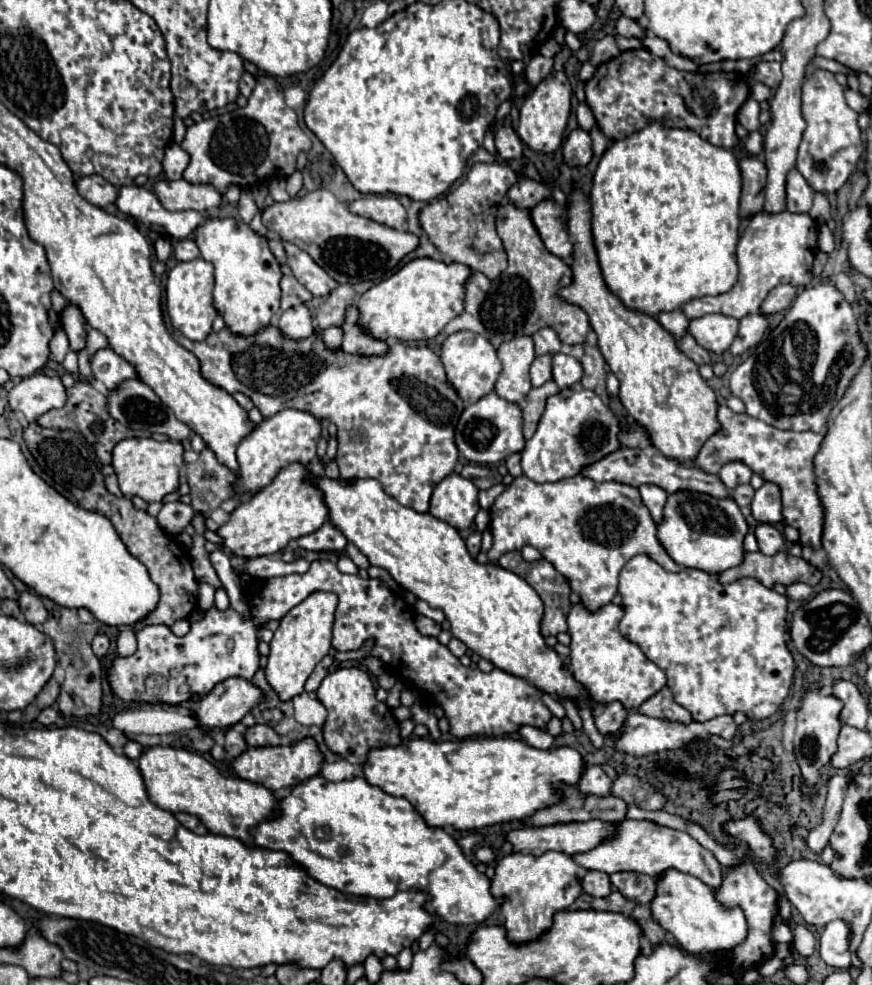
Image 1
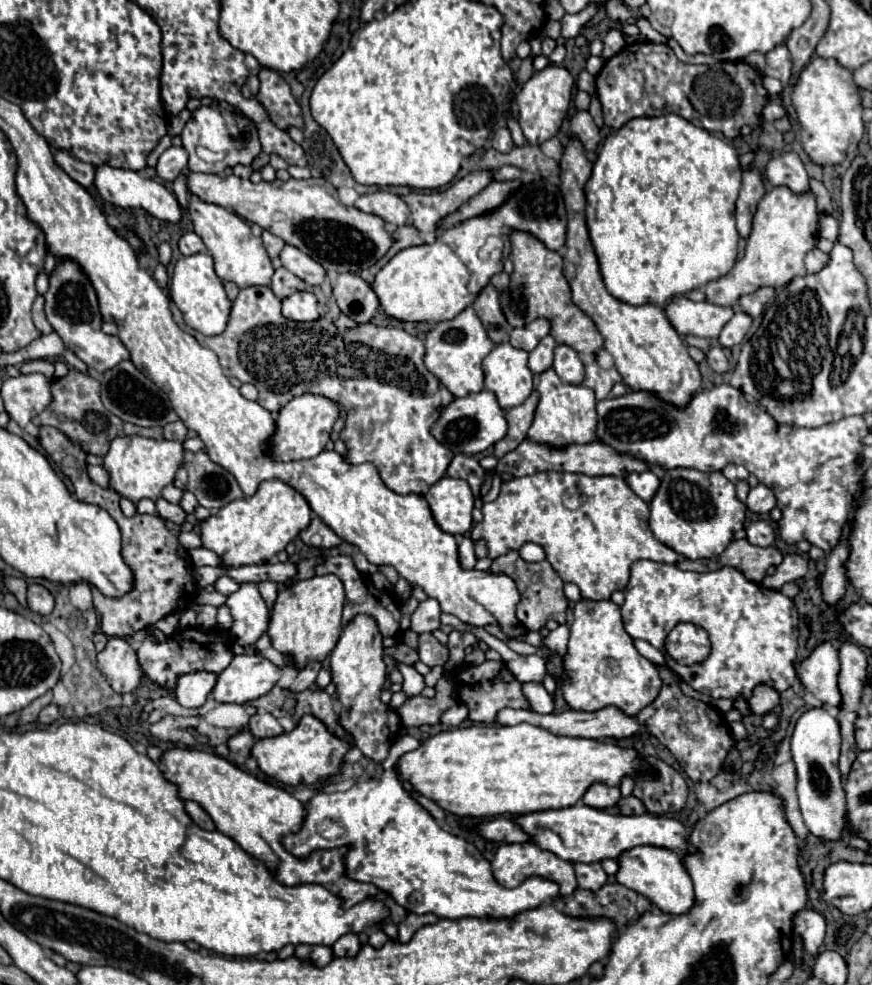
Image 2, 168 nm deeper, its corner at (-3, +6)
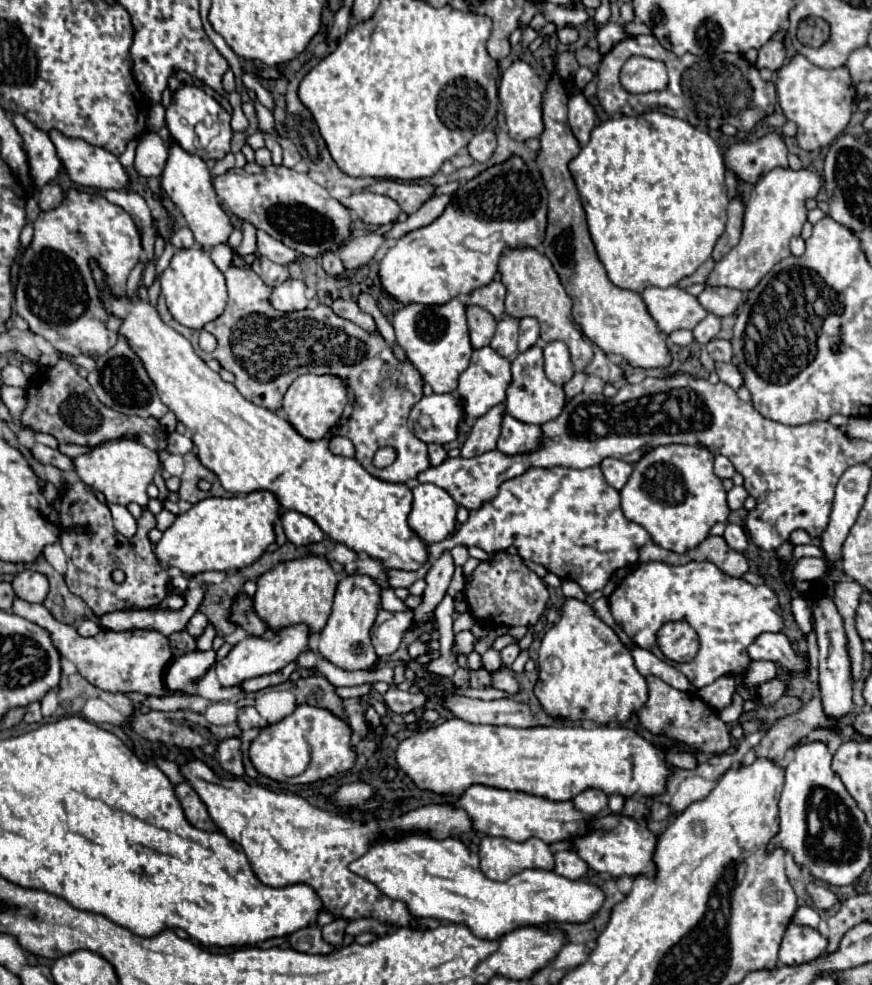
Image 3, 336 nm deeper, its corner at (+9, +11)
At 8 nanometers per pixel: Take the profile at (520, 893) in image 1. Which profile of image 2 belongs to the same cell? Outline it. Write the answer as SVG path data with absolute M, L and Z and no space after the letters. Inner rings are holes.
M527 841L527 843L507 843L507 845L501 845L501 847L497 849L493 861L491 861L491 869L493 869L495 881L501 883L503 887L517 887L517 885L521 885L525 879L535 877L535 875L559 883L563 897L571 895L573 889L577 887L573 863L559 859L555 853L543 851L543 849L539 849L535 843L529 843L529 841Z

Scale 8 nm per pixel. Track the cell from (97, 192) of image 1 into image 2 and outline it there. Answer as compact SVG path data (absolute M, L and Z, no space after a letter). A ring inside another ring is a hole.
M55 151L55 163L73 179L77 181L81 187L91 189L93 187L93 175L95 175L95 167L83 161L77 161L69 151Z

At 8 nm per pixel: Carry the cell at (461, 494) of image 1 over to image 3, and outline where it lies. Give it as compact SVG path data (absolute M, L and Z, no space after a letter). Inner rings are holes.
M417 484L413 488L413 508L409 526L427 542L445 540L455 530L457 502L451 494L435 484Z

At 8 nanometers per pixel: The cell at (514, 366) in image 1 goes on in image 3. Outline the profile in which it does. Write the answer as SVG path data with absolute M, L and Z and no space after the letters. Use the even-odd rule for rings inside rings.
M491 346L477 348L471 356L469 368L459 376L459 388L457 388L457 394L465 400L467 418L475 420L475 418L483 416L489 408L501 404L507 398L507 388L509 388L511 380L513 380L511 378L511 362L507 358L503 358Z

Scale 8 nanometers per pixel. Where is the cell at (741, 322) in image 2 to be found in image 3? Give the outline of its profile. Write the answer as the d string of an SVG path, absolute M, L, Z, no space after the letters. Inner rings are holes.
M707 314L707 318L701 320L701 324L697 324L697 328L693 330L693 336L699 344L707 344L713 338L717 338L719 332L721 332L721 318L715 314Z

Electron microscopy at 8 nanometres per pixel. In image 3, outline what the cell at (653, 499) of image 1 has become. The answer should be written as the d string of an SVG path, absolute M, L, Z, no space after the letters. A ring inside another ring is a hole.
M609 458L609 460L603 460L601 464L601 470L605 474L605 480L615 488L615 490L621 490L629 476L633 474L633 464L629 462L623 462L623 460L617 460L617 458Z

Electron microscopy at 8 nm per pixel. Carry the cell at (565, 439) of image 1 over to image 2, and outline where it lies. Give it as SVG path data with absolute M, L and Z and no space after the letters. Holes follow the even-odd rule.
M545 369L545 373L537 375L535 393L539 395L539 403L535 407L533 423L529 427L529 439L537 443L547 443L553 447L565 447L571 443L591 443L597 441L597 413L595 413L595 393L583 385L567 385L559 381L553 369Z

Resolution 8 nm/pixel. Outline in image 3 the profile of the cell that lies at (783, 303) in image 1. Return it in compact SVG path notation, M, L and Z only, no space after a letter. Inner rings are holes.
M705 288L697 300L707 308L707 312L717 314L721 318L731 316L743 304L743 292L733 288Z

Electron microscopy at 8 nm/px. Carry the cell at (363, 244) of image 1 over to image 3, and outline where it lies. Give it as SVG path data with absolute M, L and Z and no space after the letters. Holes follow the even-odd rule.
M247 164L245 168L231 168L213 178L217 198L237 218L251 222L255 228L267 232L271 238L281 240L285 246L299 252L299 256L319 258L351 240L351 212L341 202L329 196L329 192L313 182L309 174L299 174L285 166L261 168Z

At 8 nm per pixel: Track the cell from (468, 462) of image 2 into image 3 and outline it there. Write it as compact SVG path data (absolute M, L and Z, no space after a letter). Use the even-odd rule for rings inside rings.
M429 444L429 460L431 460L431 466L439 466L447 460L447 450L441 446L441 444Z

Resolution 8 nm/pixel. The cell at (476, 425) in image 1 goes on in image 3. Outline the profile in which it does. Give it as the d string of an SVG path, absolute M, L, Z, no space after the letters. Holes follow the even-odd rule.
M431 394L413 406L409 428L427 444L447 444L457 440L459 424L465 418L465 402L457 394Z

